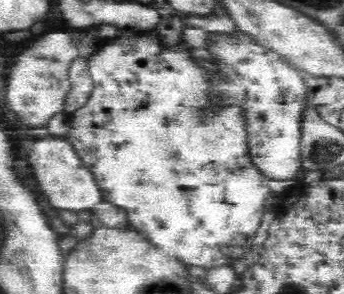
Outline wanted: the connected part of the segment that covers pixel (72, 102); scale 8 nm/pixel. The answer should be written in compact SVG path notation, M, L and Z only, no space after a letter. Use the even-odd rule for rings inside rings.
M86 59L74 60L71 64L71 89L65 98L65 108L67 114L74 113L78 108L85 106L88 98L93 91L92 79L89 73L88 63Z

